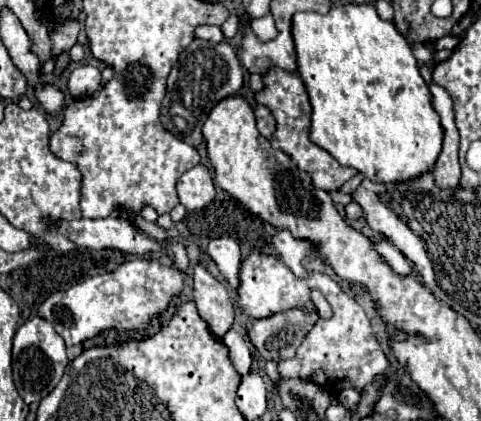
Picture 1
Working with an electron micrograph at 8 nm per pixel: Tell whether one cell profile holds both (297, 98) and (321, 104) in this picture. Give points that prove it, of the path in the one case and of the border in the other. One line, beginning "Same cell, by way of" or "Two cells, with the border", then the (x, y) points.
Two cells, with the border (297, 71), (298, 76), (300, 76), (306, 87), (311, 106), (310, 140), (320, 146), (320, 148), (330, 152), (340, 164), (351, 166), (359, 173)

